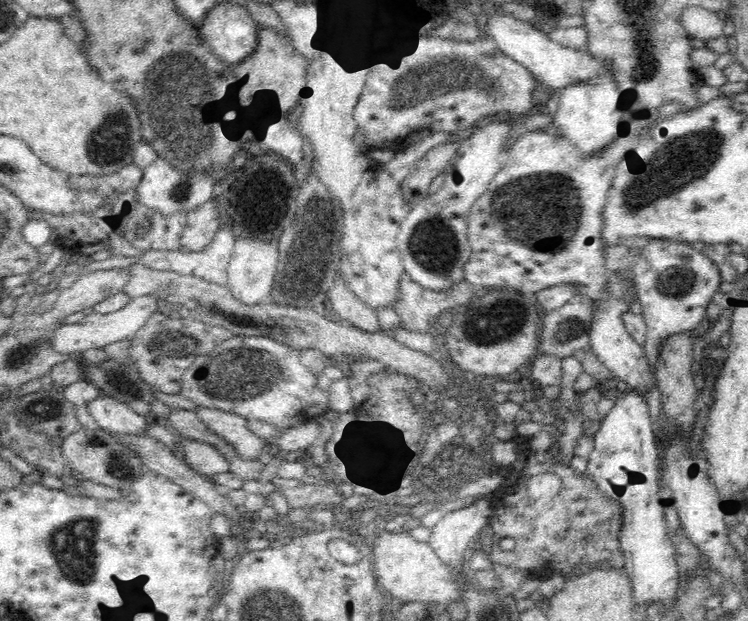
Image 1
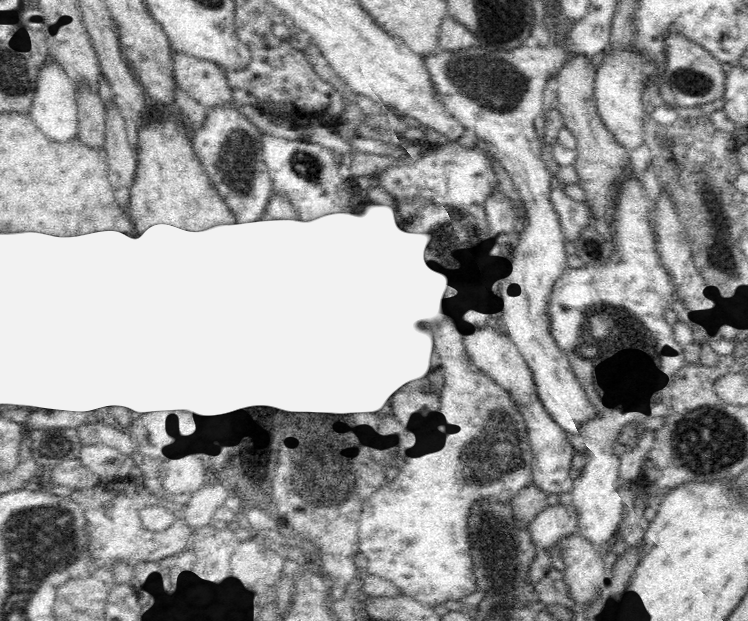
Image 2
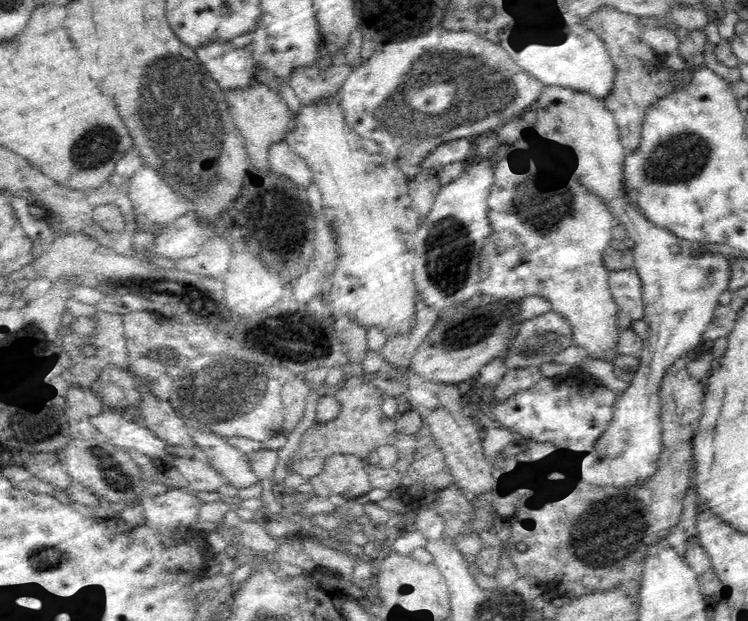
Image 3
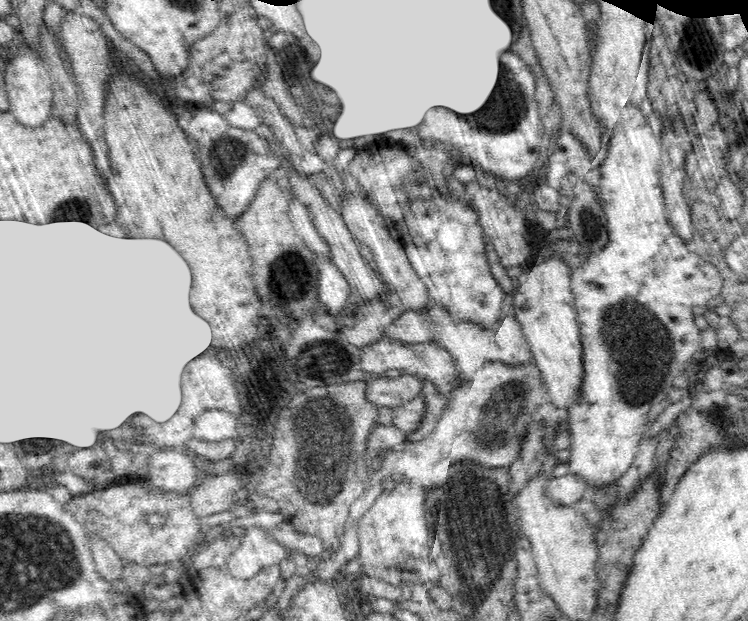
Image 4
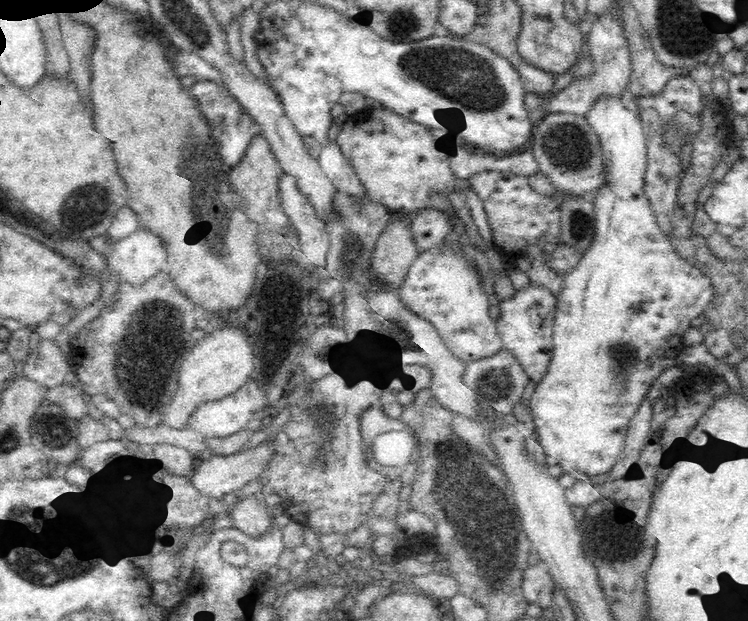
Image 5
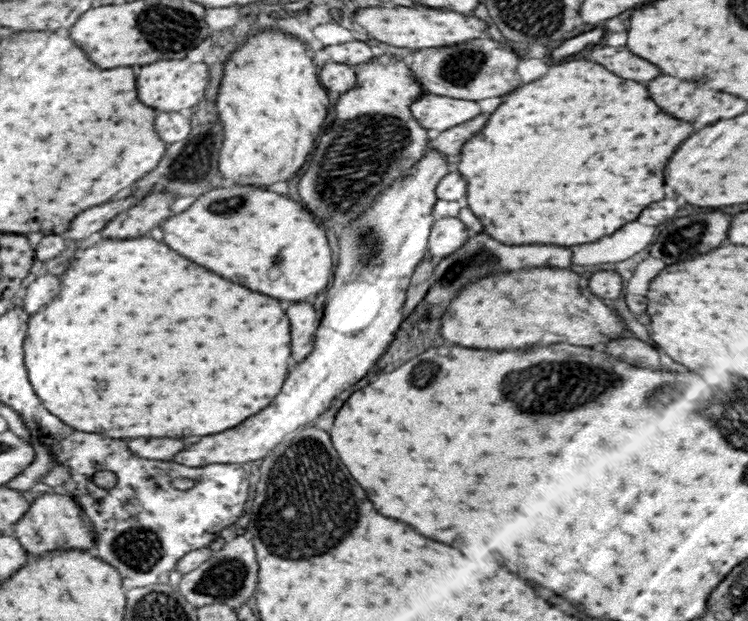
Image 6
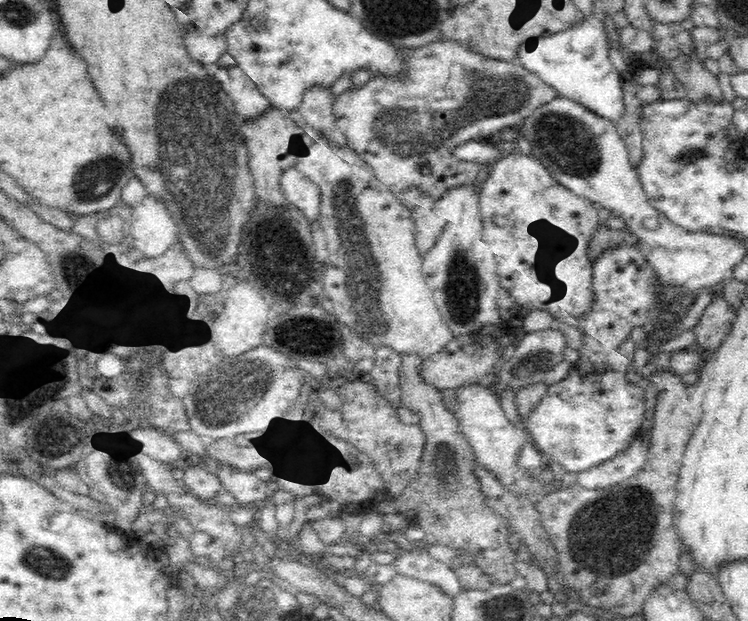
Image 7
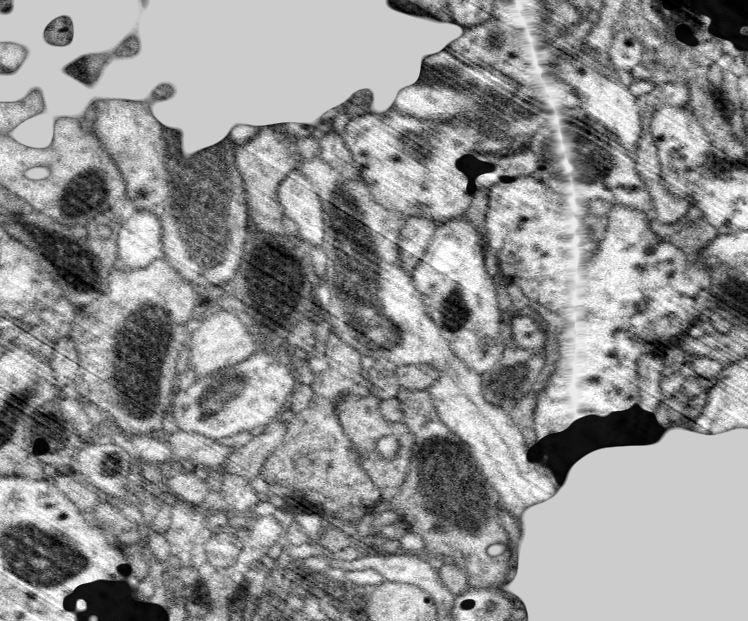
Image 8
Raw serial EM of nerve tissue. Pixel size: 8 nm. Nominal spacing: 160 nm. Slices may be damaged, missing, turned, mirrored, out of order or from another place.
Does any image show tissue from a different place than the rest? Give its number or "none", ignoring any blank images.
6

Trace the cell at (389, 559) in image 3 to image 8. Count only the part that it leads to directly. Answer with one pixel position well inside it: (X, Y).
(410, 619)

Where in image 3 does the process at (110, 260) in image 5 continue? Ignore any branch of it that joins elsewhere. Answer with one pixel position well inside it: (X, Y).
(153, 204)

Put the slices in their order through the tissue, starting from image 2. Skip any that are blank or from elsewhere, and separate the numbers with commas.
2, 4, 5, 8, 7, 3, 1

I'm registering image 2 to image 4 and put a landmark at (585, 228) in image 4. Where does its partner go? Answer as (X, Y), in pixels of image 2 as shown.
(576, 231)

